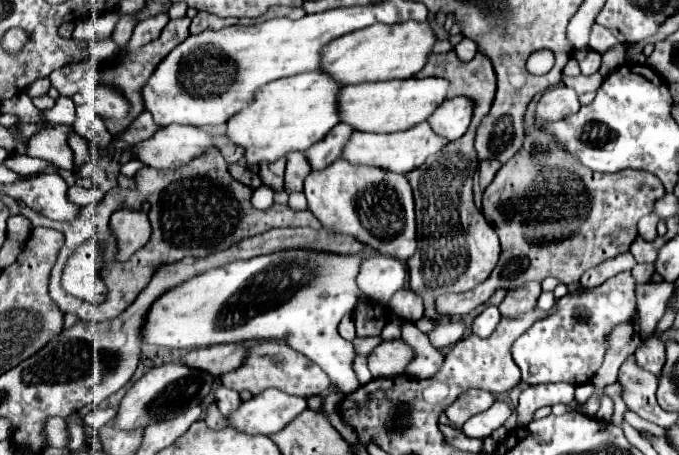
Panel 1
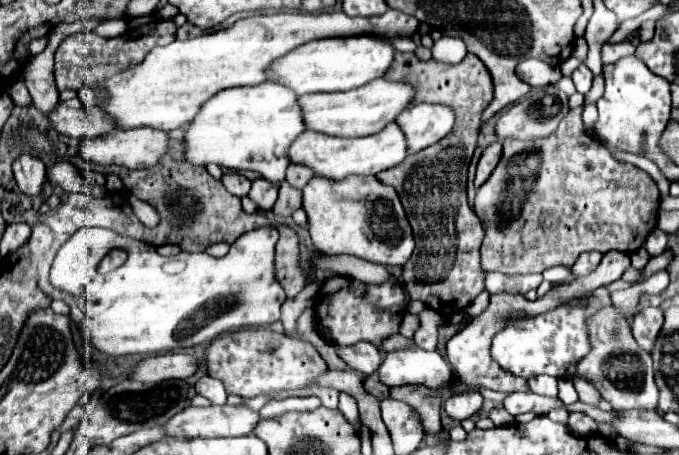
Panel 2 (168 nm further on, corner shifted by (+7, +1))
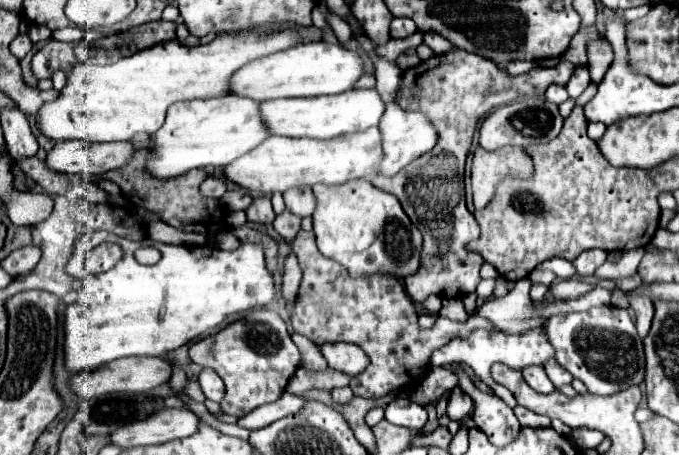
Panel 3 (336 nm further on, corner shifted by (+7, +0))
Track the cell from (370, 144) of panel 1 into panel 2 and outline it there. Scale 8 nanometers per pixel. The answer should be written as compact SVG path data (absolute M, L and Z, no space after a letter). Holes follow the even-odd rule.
M392 122L378 134L372 134L366 138L334 138L320 132L306 132L304 138L300 138L296 146L292 146L288 156L290 156L290 162L308 164L314 170L314 174L340 180L350 174L368 176L368 174L378 174L382 170L398 166L408 156L408 144L402 128L396 122Z

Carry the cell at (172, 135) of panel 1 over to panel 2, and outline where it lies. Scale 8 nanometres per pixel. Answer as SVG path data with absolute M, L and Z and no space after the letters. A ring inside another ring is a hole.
M130 128L130 130L112 130L100 138L86 138L80 146L80 156L88 162L94 164L118 164L118 166L126 166L126 168L152 168L156 166L162 156L168 152L168 134L156 128Z

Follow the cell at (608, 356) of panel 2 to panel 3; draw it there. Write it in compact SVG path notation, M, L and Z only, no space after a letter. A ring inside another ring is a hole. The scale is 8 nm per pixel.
M600 305L584 313L556 315L546 325L546 337L556 349L558 363L594 395L612 395L644 381L644 347L626 309Z

